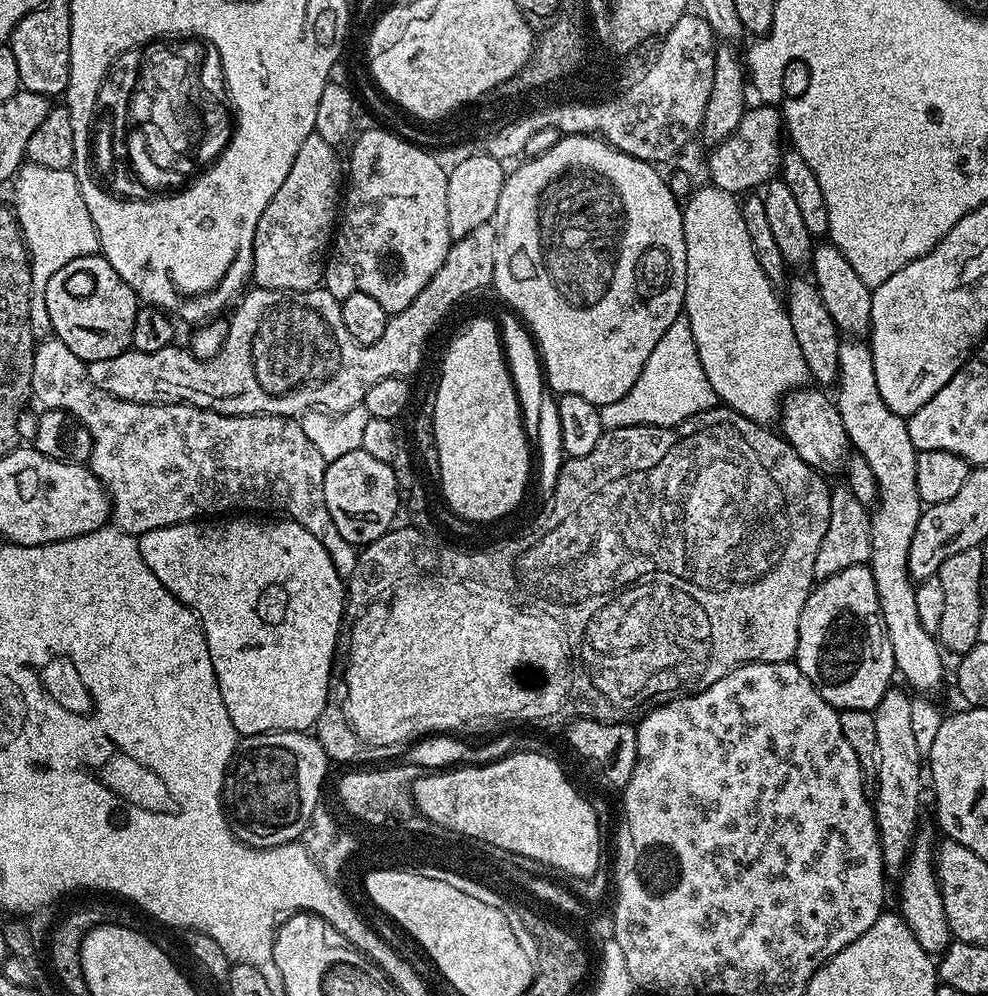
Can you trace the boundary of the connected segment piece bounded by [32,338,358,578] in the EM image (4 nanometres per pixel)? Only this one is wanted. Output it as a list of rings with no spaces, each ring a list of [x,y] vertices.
[[[49,338],[43,343],[41,341],[35,347],[32,395],[35,403],[41,404],[41,409],[67,414],[73,421],[79,422],[81,420],[84,423],[84,428],[88,431],[89,438],[92,439],[92,448],[90,444],[90,460],[92,456],[90,471],[96,475],[96,479],[100,481],[104,491],[110,497],[110,520],[119,531],[139,538],[159,528],[170,528],[176,524],[187,524],[200,518],[196,516],[212,518],[215,512],[228,512],[231,508],[273,508],[276,512],[285,512],[288,515],[285,517],[291,523],[305,528],[322,544],[332,559],[332,565],[336,567],[336,571],[340,573],[341,577],[348,578],[353,575],[358,555],[357,549],[350,542],[346,542],[346,538],[342,538],[342,534],[338,534],[338,526],[334,526],[334,522],[330,518],[330,510],[326,510],[323,490],[326,462],[322,458],[322,454],[318,454],[318,450],[310,442],[310,438],[306,438],[304,425],[299,419],[267,414],[261,414],[261,416],[252,416],[253,414],[225,414],[215,410],[198,408],[195,404],[135,404],[133,401],[118,400],[100,391],[88,376],[85,361],[78,359],[62,341],[55,338]]]

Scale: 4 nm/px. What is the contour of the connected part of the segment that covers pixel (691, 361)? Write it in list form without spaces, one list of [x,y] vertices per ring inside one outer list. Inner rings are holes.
[[[681,318],[675,320],[664,331],[662,338],[658,338],[658,346],[654,346],[654,350],[650,350],[650,358],[646,358],[646,366],[642,366],[642,374],[638,374],[638,382],[634,382],[632,389],[621,400],[609,404],[603,409],[602,420],[608,426],[655,426],[672,430],[715,409],[717,404],[716,392],[710,386],[710,382],[706,378],[706,370],[702,370],[702,362],[698,358],[698,346],[694,342],[690,322],[687,318]]]

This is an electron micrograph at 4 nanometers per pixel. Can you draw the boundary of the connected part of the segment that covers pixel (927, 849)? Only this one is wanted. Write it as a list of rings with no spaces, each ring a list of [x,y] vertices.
[[[917,831],[911,852],[902,868],[904,877],[900,880],[900,909],[899,915],[904,924],[912,932],[913,938],[924,954],[936,952],[943,954],[950,943],[948,919],[942,902],[940,885],[936,879],[936,864],[934,863],[934,844],[932,848],[932,836],[928,832]]]

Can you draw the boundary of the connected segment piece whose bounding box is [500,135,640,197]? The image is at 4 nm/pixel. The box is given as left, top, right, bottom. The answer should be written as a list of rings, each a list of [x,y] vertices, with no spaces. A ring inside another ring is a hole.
[[[563,135],[540,157],[526,163],[516,174],[509,173],[500,196],[539,196],[543,195],[542,187],[548,185],[560,172],[570,168],[584,168],[600,175],[601,179],[615,183],[619,179],[629,179],[632,183],[640,180],[640,160],[616,150],[603,139],[593,135]]]

